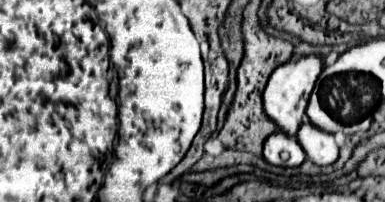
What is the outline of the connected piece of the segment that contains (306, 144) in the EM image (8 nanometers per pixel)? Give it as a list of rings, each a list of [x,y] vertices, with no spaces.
[[[308,117],[304,119],[304,123],[300,125],[300,131],[296,133],[298,143],[302,145],[304,153],[316,163],[316,165],[330,165],[338,159],[338,145],[334,141],[332,133],[320,131],[318,127],[314,127]]]

